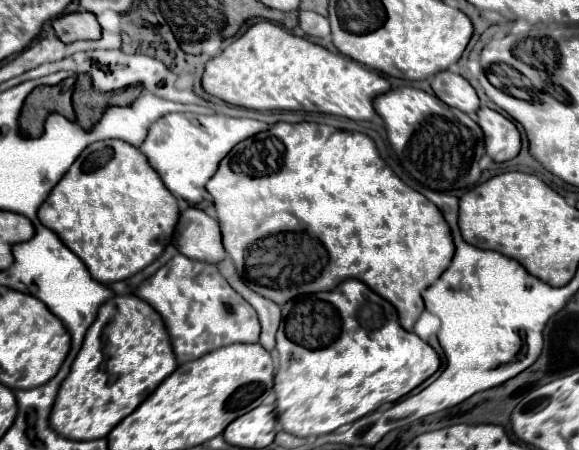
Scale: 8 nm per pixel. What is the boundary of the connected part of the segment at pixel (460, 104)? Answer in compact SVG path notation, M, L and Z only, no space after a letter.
M440 71L432 79L432 89L438 99L442 99L448 107L460 109L464 113L478 111L480 99L474 91L474 87L458 73L452 71Z

